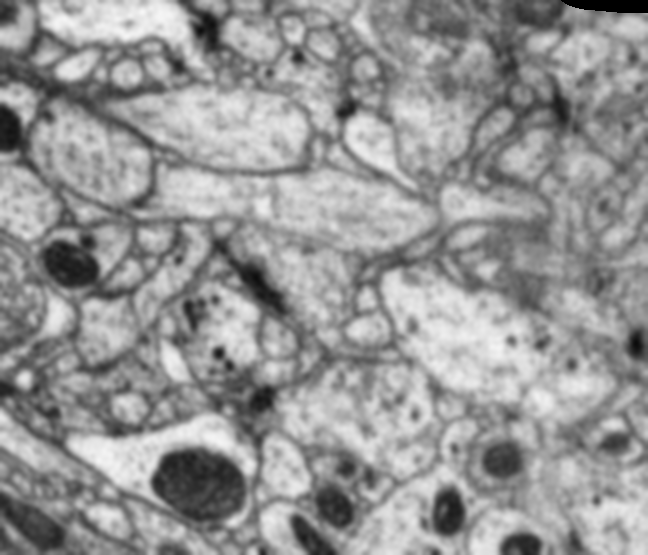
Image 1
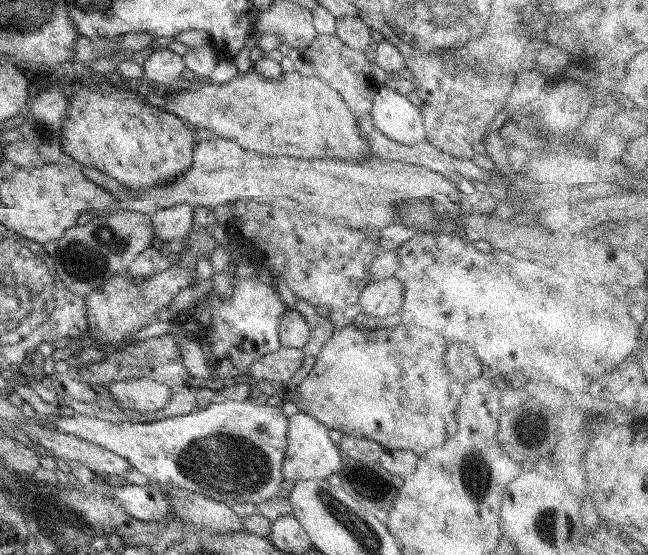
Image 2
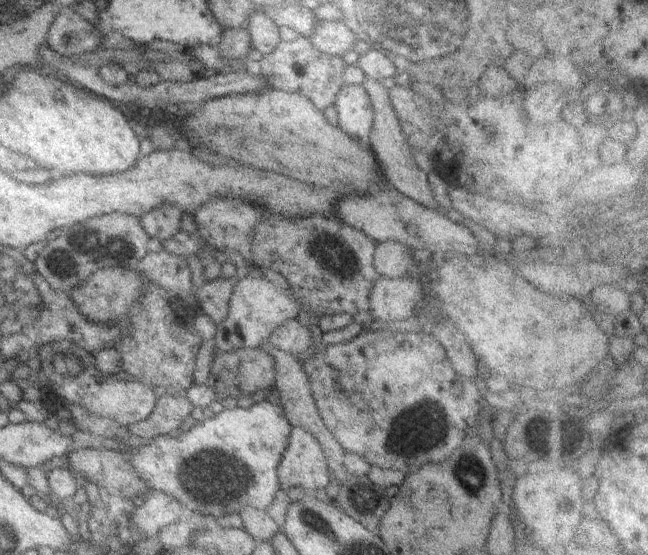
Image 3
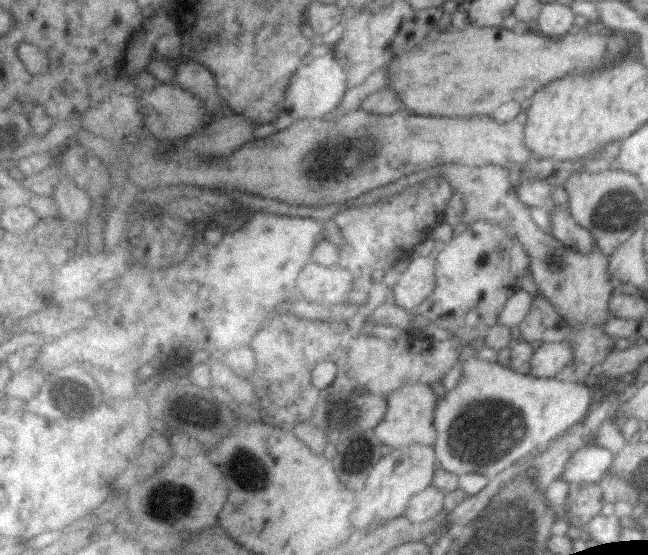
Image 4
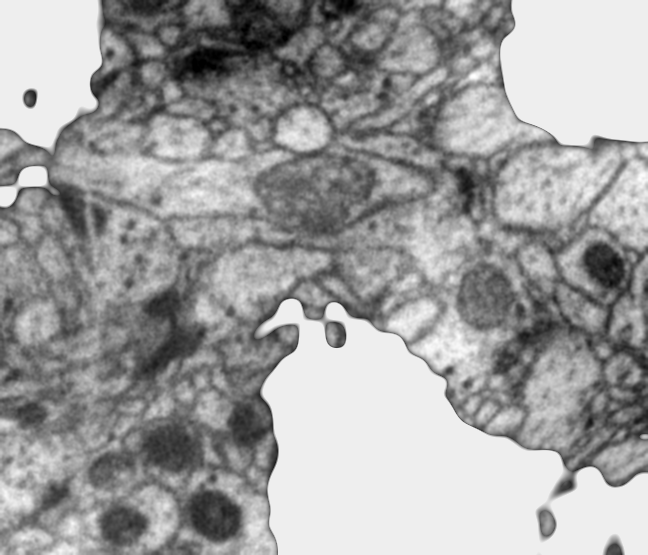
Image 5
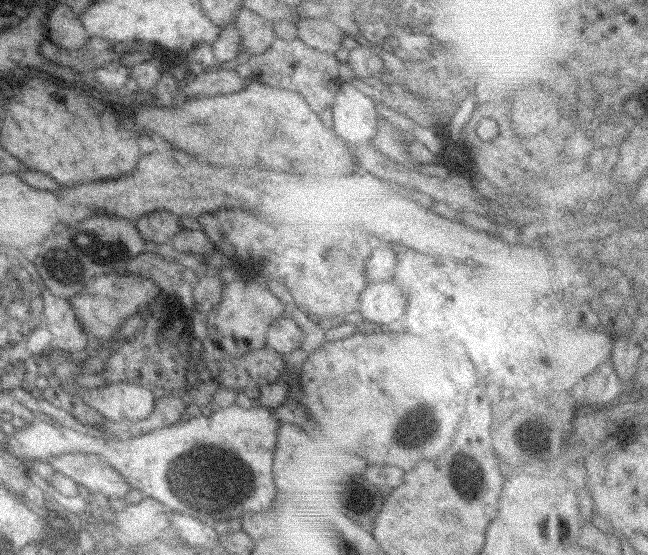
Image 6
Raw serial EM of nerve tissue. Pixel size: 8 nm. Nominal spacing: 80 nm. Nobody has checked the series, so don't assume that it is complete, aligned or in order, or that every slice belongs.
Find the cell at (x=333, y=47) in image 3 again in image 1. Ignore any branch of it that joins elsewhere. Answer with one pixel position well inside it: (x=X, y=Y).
(x=326, y=45)

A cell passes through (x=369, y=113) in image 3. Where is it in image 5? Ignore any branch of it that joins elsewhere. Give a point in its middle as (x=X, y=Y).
(x=304, y=130)

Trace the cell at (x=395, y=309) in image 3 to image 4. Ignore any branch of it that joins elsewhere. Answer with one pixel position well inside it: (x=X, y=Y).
(x=323, y=286)

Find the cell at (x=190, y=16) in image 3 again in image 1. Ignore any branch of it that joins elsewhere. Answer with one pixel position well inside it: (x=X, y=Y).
(x=117, y=18)

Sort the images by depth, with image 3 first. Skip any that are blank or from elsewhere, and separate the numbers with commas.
3, 6, 2, 1, 4, 5

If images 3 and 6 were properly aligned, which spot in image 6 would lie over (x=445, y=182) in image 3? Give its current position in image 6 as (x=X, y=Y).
(x=445, y=182)

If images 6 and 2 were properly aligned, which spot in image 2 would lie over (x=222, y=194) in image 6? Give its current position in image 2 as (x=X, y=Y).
(x=273, y=181)

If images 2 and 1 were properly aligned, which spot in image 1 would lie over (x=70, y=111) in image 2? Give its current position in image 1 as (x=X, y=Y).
(x=35, y=110)

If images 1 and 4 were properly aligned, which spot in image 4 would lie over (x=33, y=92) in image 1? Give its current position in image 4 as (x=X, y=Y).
(x=647, y=38)

